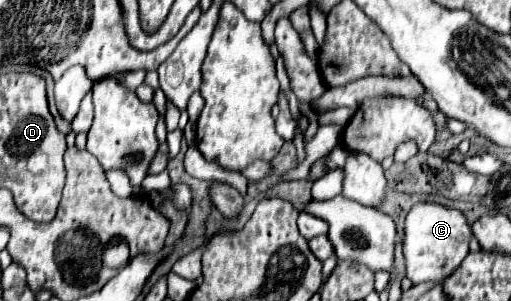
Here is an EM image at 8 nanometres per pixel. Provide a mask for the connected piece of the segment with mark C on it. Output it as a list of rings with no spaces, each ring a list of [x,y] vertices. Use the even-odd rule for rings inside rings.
[[[420,201],[406,215],[404,225],[404,257],[406,257],[406,273],[412,283],[424,281],[442,281],[448,277],[468,255],[468,239],[470,225],[462,211],[448,209],[438,203]]]

